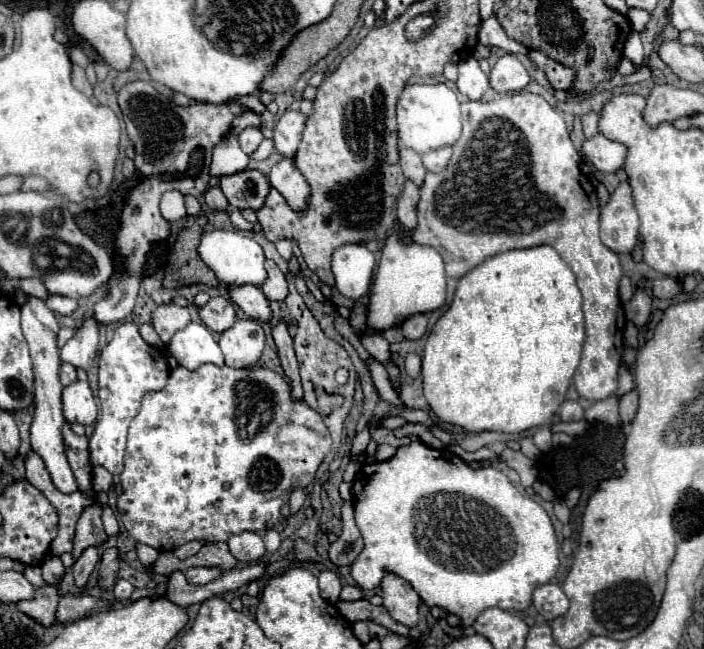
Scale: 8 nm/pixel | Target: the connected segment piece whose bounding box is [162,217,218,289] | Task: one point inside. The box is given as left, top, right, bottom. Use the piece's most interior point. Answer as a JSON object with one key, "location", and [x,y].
{"location":[185,268]}

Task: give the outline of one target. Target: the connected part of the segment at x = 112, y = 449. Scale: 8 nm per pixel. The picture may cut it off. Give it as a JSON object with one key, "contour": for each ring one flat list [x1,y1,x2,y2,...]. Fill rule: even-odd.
{"contour":[[126,321,116,327,112,341,102,349,98,359,98,395,100,395,100,419,94,427,92,437,88,439,90,465,102,465,112,471,112,475,120,475,124,469,124,451,128,439,128,425,140,411,140,401,146,393,162,391,168,383,170,365,168,357,162,355,156,347,148,345,140,333,138,325]]}

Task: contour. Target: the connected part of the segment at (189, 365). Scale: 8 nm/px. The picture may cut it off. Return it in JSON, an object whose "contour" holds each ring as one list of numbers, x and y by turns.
{"contour":[[200,323,200,341,186,341,186,343,170,343,168,345,172,355,176,357,176,363,184,369,198,369,204,363,214,363,218,367,224,367,224,355,214,341,210,329]]}

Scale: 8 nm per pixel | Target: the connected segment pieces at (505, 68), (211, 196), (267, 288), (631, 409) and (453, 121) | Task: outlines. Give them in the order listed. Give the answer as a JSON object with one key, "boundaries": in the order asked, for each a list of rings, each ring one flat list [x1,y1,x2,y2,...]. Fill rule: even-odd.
{"boundaries":[[[516,55,500,57,490,73,490,85,498,93,522,91,528,83,530,83,530,73]],[[210,187,204,193,204,201,212,211,226,211,228,209,228,201,224,197,224,193,220,191,220,187]],[[266,259,264,261,264,267,268,271,268,279,260,285,260,291,268,297,268,299,274,299,274,301,280,301,288,295,288,283,286,283,286,277,284,273,276,267,274,261]],[[630,391,620,399,620,419,622,419,622,423,628,425,634,419,636,409,638,409,638,393]],[[406,85,400,101,396,105,398,115,398,137,404,147,416,149,416,153,426,153,444,145,452,145,458,141,462,131,460,117,460,101,456,93,444,85]]]}

